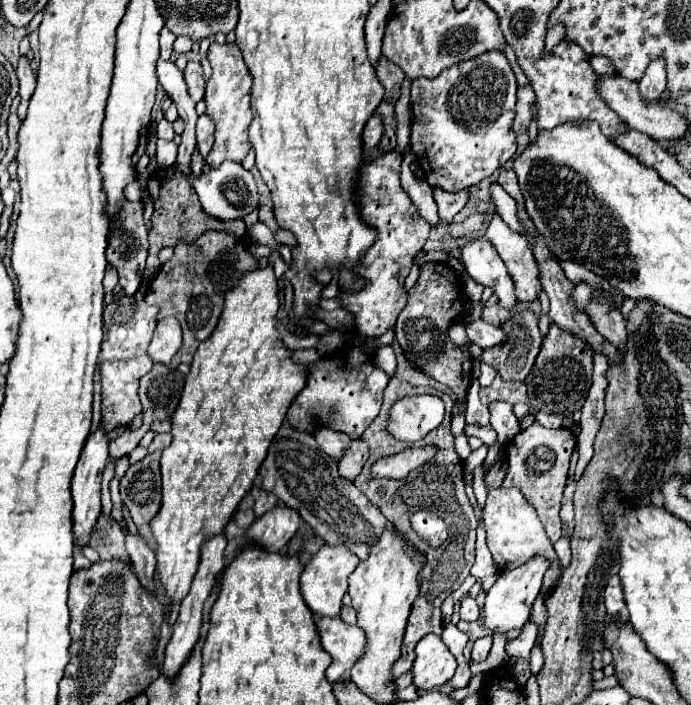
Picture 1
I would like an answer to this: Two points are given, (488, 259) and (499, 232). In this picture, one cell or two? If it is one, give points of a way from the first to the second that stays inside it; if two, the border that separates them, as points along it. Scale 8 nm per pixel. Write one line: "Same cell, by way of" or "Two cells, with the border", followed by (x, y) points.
Two cells, with the border (484, 239), (492, 243), (496, 252), (498, 252), (504, 264), (506, 264), (506, 268), (509, 270), (510, 276), (514, 281), (515, 293), (519, 302)

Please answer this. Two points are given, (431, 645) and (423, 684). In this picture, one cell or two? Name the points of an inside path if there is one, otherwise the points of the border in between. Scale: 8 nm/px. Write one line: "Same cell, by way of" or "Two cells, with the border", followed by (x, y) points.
Same cell, by way of (427, 672), (421, 682)

